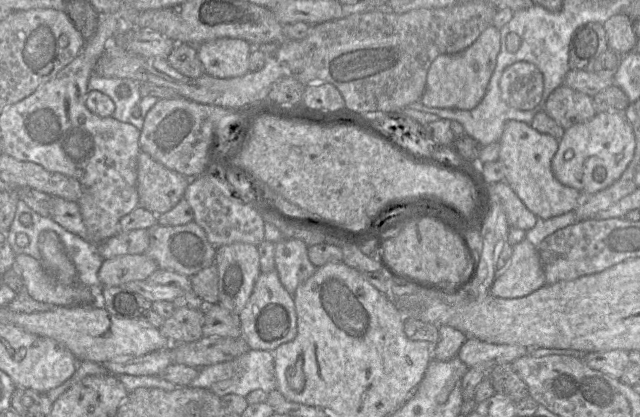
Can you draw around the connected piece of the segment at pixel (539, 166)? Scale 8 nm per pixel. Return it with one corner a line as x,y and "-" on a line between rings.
510,120
504,125
500,139
498,161
502,165
505,182
536,217
549,219
575,209
579,192
561,184
553,175
551,162
558,150
559,140
542,134
530,124

